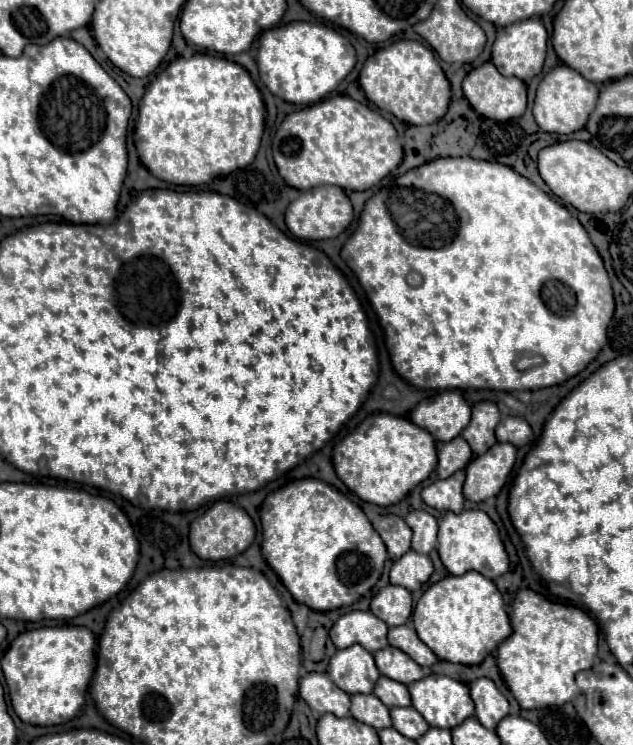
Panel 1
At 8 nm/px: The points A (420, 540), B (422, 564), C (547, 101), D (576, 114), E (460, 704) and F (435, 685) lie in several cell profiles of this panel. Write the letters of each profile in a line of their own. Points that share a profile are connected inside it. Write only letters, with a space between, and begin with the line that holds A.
A
B
C D
E F

